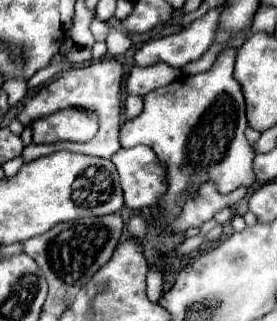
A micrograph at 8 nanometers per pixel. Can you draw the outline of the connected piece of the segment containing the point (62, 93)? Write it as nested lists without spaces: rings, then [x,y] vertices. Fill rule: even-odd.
[[[105,58],[105,60],[93,62],[93,64],[89,64],[85,68],[79,68],[79,70],[67,70],[57,80],[53,80],[47,86],[43,86],[37,94],[29,96],[25,100],[25,106],[21,108],[17,119],[23,126],[27,127],[35,120],[63,110],[63,108],[69,108],[69,106],[77,106],[77,108],[87,108],[87,110],[99,112],[99,122],[101,122],[99,136],[95,136],[95,140],[91,140],[87,144],[67,146],[67,150],[89,154],[89,156],[111,158],[121,148],[121,142],[119,142],[121,82],[123,82],[123,66],[115,58]]]

